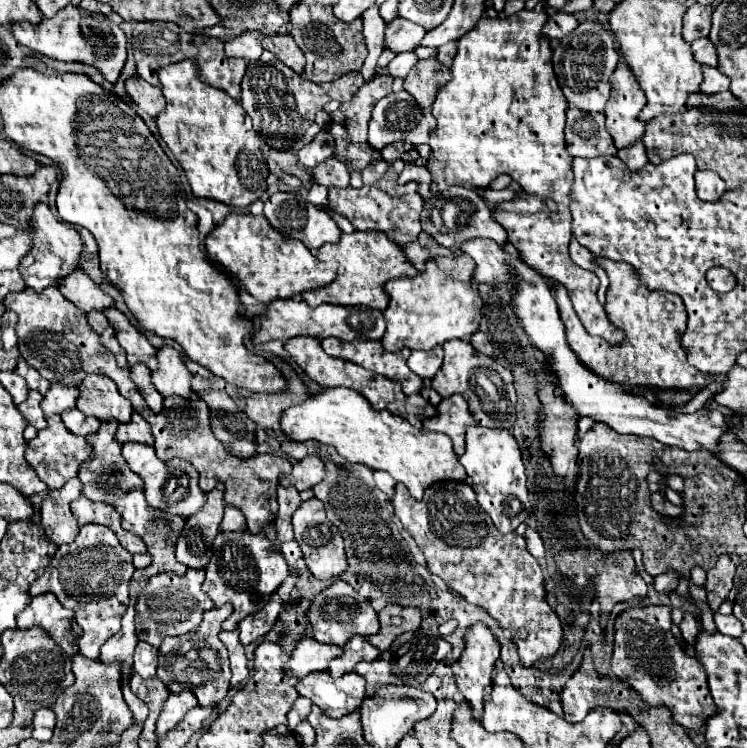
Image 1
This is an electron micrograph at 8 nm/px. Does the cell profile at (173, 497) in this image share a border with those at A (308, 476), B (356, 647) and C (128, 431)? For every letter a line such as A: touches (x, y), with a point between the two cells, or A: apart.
A: apart
B: apart
C: touches (136, 441)

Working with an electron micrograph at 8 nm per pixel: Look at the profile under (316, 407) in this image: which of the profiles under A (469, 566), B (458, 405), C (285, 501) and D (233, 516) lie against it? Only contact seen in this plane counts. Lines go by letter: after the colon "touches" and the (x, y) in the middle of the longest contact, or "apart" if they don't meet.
A: touches (429, 486)
B: touches (444, 434)
C: apart
D: apart

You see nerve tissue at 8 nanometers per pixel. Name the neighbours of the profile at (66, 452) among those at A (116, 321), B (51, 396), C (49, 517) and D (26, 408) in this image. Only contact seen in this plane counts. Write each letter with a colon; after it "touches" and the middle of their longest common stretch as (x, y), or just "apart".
A: apart
B: touches (53, 414)
C: touches (63, 484)
D: touches (46, 424)

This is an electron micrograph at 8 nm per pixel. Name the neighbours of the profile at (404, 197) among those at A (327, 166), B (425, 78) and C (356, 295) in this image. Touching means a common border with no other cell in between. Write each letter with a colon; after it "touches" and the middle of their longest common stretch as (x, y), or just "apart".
A: touches (339, 187)
B: apart
C: touches (382, 232)

